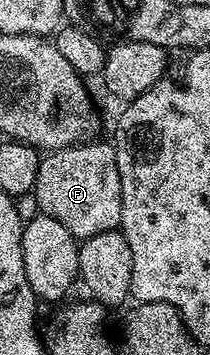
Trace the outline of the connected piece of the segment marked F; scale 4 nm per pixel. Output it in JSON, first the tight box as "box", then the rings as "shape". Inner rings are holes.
{"box":[34,141,121,240],"shape":[[[95,141],[76,142],[73,146],[44,153],[39,159],[39,171],[34,189],[39,213],[47,214],[53,220],[58,220],[60,224],[65,224],[65,228],[69,228],[69,232],[77,240],[97,236],[97,232],[120,229],[121,176],[117,172],[115,147],[110,141]]]}

